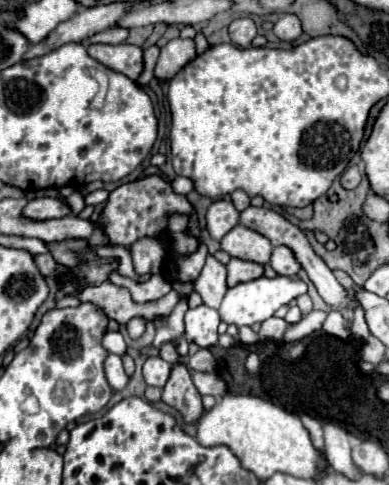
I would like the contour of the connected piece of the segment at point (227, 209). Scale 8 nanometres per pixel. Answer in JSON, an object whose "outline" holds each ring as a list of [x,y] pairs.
{"outline":[[[219,199],[211,203],[205,219],[207,219],[209,235],[219,241],[225,233],[229,233],[239,223],[239,211],[233,207],[231,201]]]}

